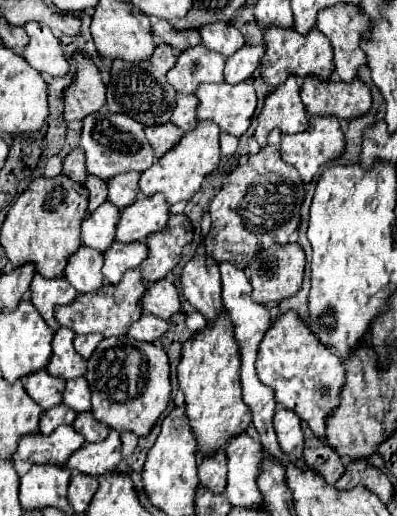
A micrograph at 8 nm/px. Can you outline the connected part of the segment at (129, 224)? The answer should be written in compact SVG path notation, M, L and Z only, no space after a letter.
M154 194L150 198L138 196L126 210L120 210L120 222L116 230L118 242L144 242L148 234L158 232L166 226L170 216L168 204L162 194Z

